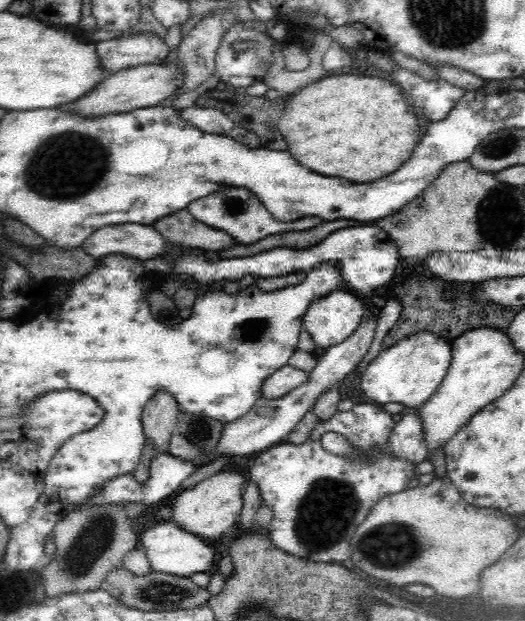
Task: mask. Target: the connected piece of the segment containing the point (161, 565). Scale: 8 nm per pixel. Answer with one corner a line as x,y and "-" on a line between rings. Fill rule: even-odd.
164,520
164,524
156,524
146,530
142,528
140,542
142,542
142,548
148,556
148,562
152,564
154,572
190,578
192,574
208,572
214,566
214,550
210,548
210,544
190,532
184,532
178,524
172,524
170,520

